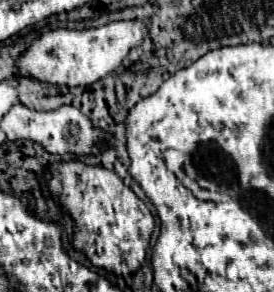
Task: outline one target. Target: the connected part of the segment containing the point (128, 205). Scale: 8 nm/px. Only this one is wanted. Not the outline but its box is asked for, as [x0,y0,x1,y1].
[61,162,155,276]

